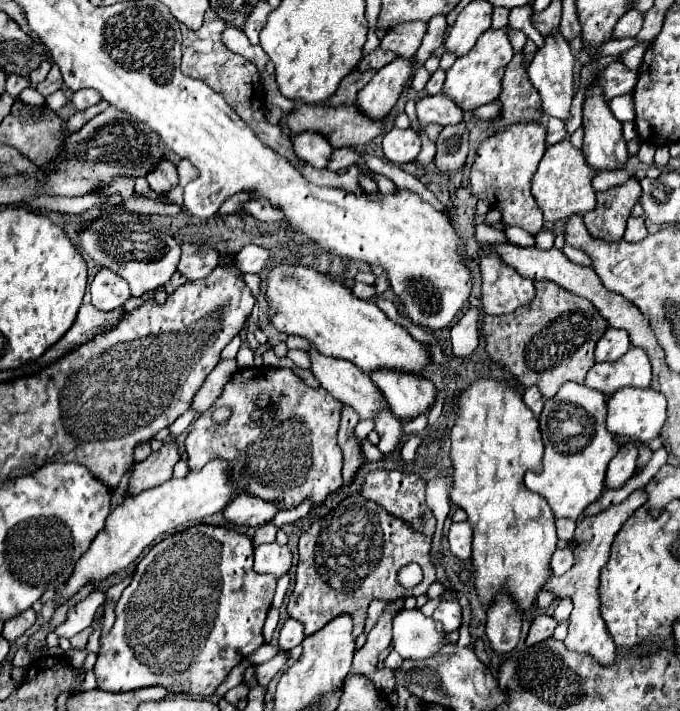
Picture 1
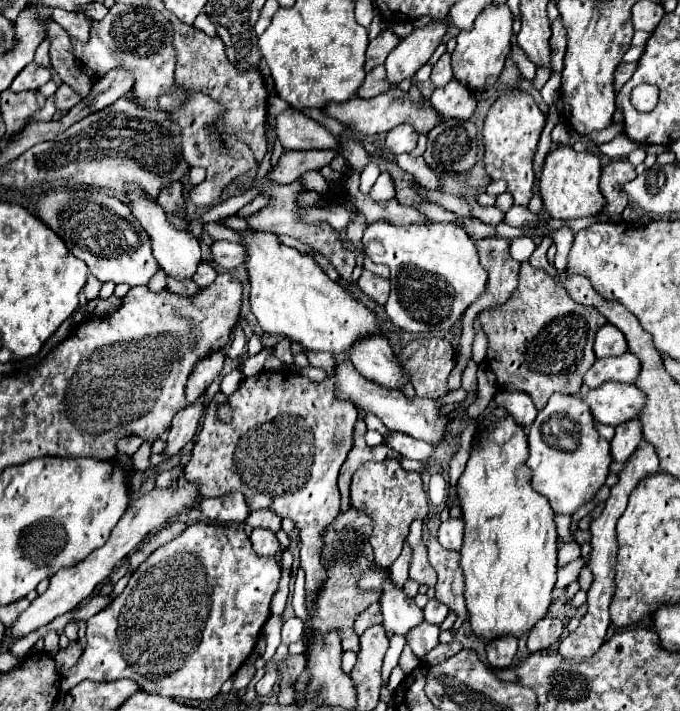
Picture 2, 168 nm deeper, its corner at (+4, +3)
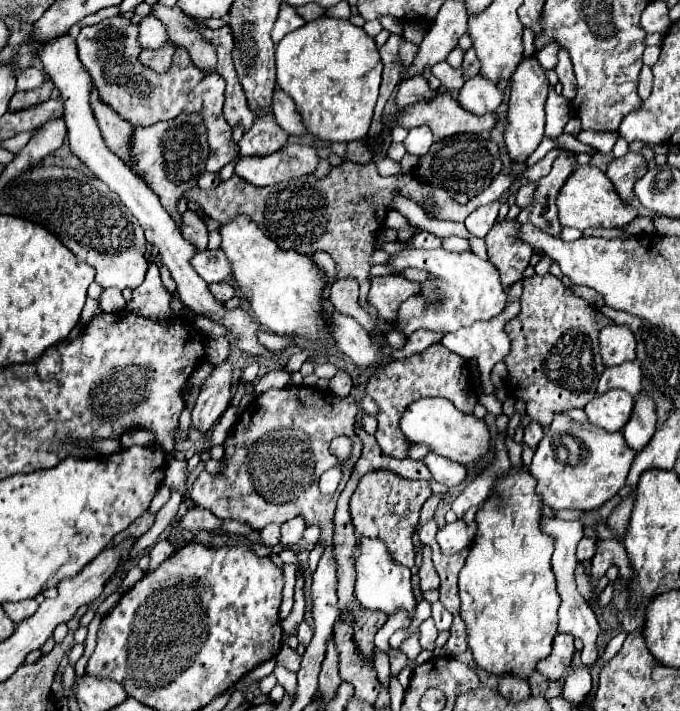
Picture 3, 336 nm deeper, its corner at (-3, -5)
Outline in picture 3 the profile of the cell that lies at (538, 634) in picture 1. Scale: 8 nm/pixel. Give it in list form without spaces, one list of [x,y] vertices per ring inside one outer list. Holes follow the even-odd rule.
[[[556,633],[550,657],[544,657],[542,661],[538,661],[536,669],[544,677],[556,681],[556,679],[560,679],[560,677],[566,675],[574,651],[576,651],[574,649],[574,637],[570,637],[570,633]]]

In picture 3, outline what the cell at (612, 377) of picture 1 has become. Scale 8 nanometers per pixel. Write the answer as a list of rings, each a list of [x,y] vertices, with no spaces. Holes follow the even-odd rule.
[[[628,361],[616,367],[606,367],[600,381],[598,393],[606,393],[610,389],[624,389],[630,395],[638,395],[642,391],[642,369],[638,363]]]

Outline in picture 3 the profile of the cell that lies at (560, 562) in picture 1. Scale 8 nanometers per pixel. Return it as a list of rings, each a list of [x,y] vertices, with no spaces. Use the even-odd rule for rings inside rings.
[[[582,537],[582,541],[578,543],[578,561],[590,561],[594,557],[594,551],[596,549],[596,539],[590,539],[590,537]]]

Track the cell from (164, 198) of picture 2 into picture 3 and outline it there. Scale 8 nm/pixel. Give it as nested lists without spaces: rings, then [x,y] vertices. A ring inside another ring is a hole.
[[[186,211],[182,215],[182,235],[186,241],[190,241],[192,245],[196,245],[198,251],[204,251],[206,245],[208,245],[208,231],[206,231],[206,225],[204,221],[200,219],[198,213],[194,211]]]

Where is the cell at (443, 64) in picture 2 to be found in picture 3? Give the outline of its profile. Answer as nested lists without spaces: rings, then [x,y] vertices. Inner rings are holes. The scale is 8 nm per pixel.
[[[468,49],[464,53],[464,61],[462,61],[462,71],[464,71],[464,79],[470,79],[474,75],[478,75],[478,59],[476,59],[476,53],[474,49]]]

